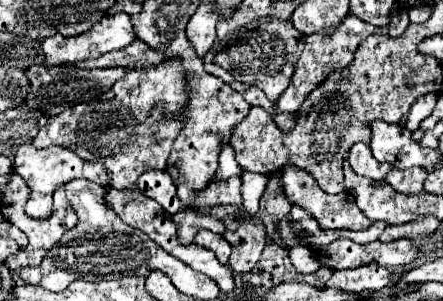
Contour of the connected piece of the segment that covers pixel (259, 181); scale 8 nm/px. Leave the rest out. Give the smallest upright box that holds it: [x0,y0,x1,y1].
[241,172,268,216]

